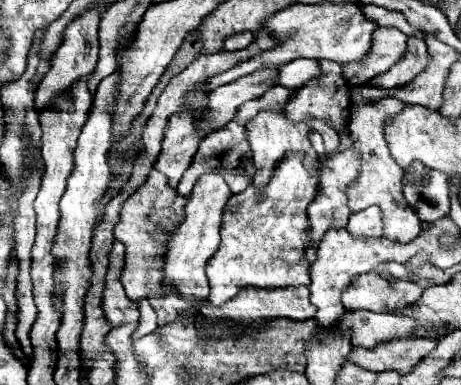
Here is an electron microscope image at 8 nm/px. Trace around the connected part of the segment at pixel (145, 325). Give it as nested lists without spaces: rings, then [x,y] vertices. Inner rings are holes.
[[[148,299],[136,301],[136,307],[140,311],[140,321],[138,321],[136,331],[132,333],[132,339],[142,339],[142,337],[146,337],[146,335],[150,335],[150,333],[156,331],[156,327],[158,327],[156,325],[156,313],[152,311]]]

